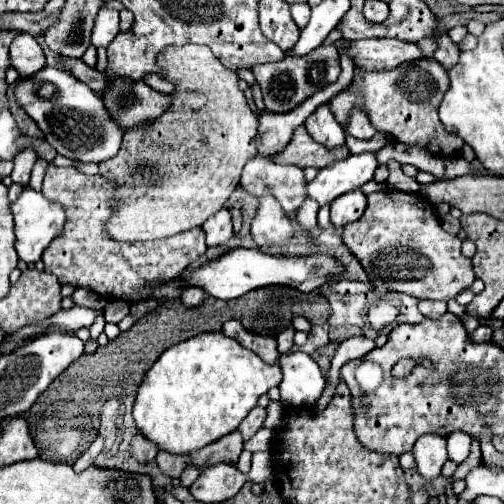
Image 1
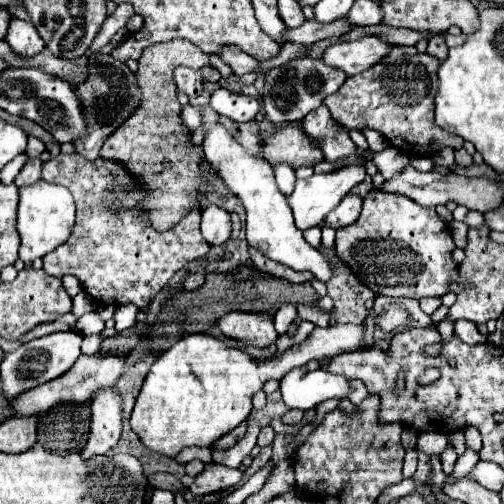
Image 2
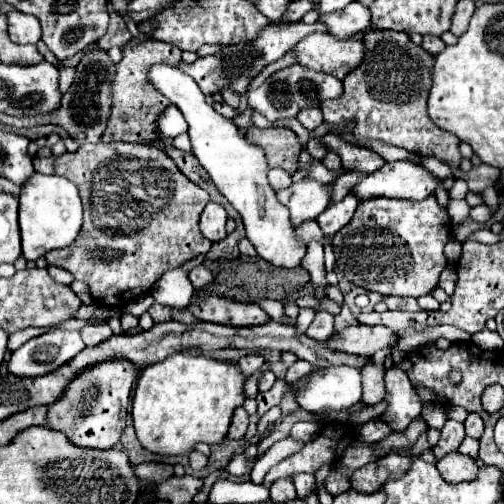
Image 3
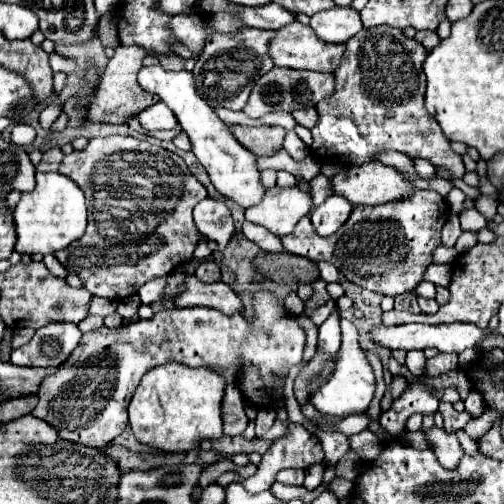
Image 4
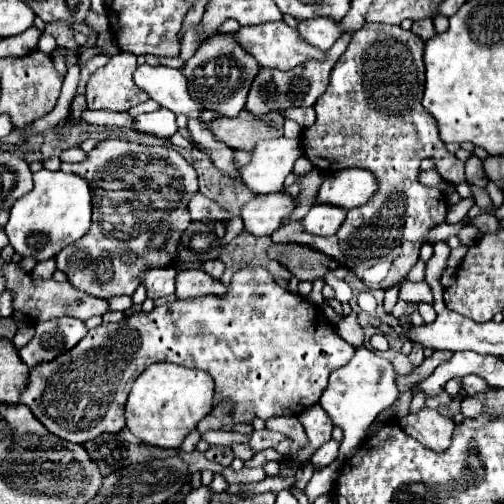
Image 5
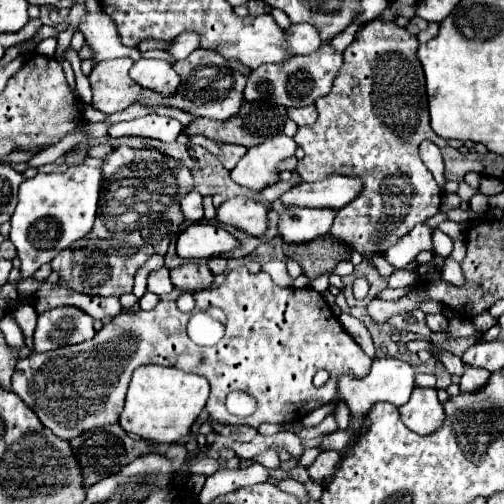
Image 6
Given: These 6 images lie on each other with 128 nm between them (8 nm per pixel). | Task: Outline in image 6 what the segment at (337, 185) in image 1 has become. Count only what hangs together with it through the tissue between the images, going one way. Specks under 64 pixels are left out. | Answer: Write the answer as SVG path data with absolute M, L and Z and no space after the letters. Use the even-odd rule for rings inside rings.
M236 196L232 200L222 202L216 208L216 220L238 230L244 230L252 236L260 236L266 232L266 208L246 196Z

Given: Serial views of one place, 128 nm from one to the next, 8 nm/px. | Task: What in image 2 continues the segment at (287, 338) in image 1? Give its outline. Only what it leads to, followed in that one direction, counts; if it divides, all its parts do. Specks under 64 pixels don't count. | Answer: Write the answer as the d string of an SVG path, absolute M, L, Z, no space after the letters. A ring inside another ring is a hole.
M284 304L280 306L280 310L276 312L274 316L274 324L276 324L276 332L278 334L286 334L288 332L288 326L298 318L298 312L296 312L296 306L294 304Z

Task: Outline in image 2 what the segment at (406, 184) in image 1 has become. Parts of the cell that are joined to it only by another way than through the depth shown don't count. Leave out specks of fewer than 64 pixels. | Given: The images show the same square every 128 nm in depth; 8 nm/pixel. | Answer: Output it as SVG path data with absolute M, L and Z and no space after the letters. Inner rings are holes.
M388 146L384 152L364 150L362 156L366 156L366 154L372 156L372 162L378 166L378 170L380 170L380 174L382 174L384 178L392 178L396 172L400 172L400 170L404 168L406 156L404 156L400 150L396 150L394 146Z

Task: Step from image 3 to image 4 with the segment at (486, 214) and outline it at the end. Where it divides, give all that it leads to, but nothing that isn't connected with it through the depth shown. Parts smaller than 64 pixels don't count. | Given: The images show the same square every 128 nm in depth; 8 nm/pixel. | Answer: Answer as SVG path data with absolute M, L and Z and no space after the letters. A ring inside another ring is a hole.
M474 208L460 214L460 224L462 224L462 230L472 230L472 232L476 232L480 228L486 228L484 216L480 216L480 212L476 212Z

